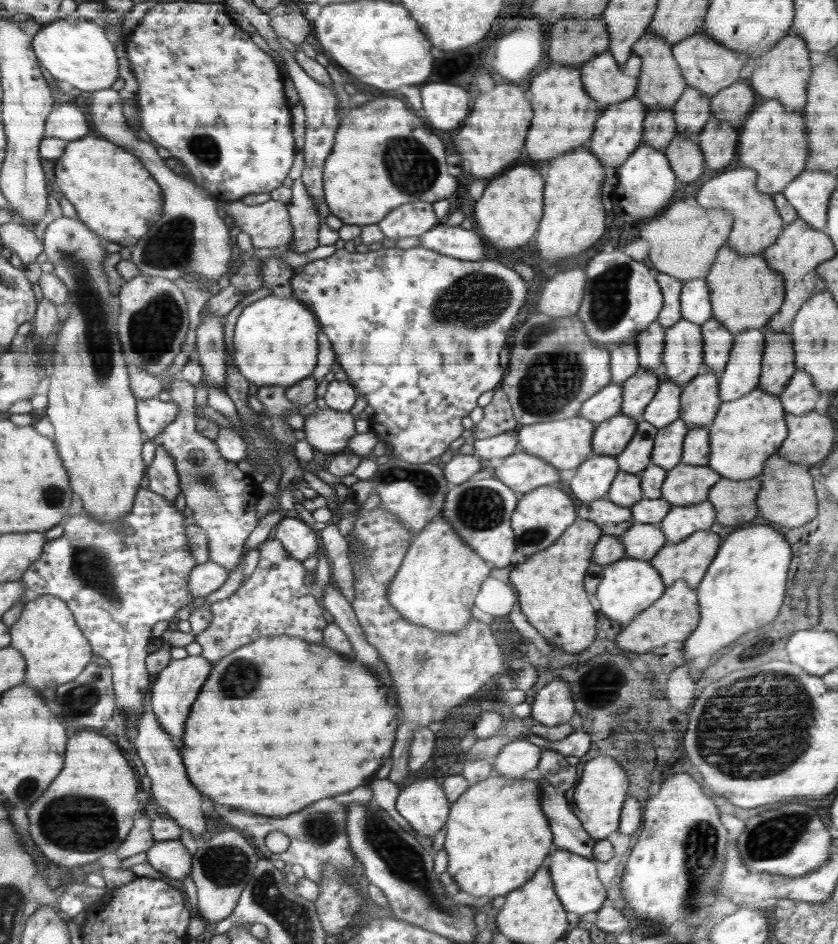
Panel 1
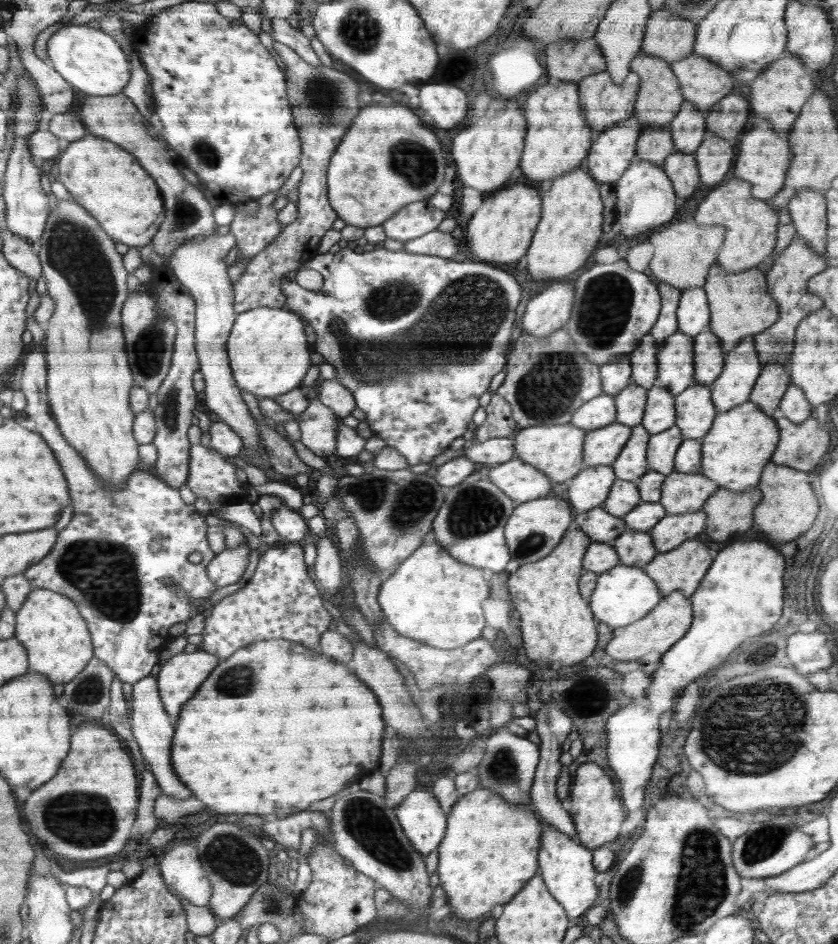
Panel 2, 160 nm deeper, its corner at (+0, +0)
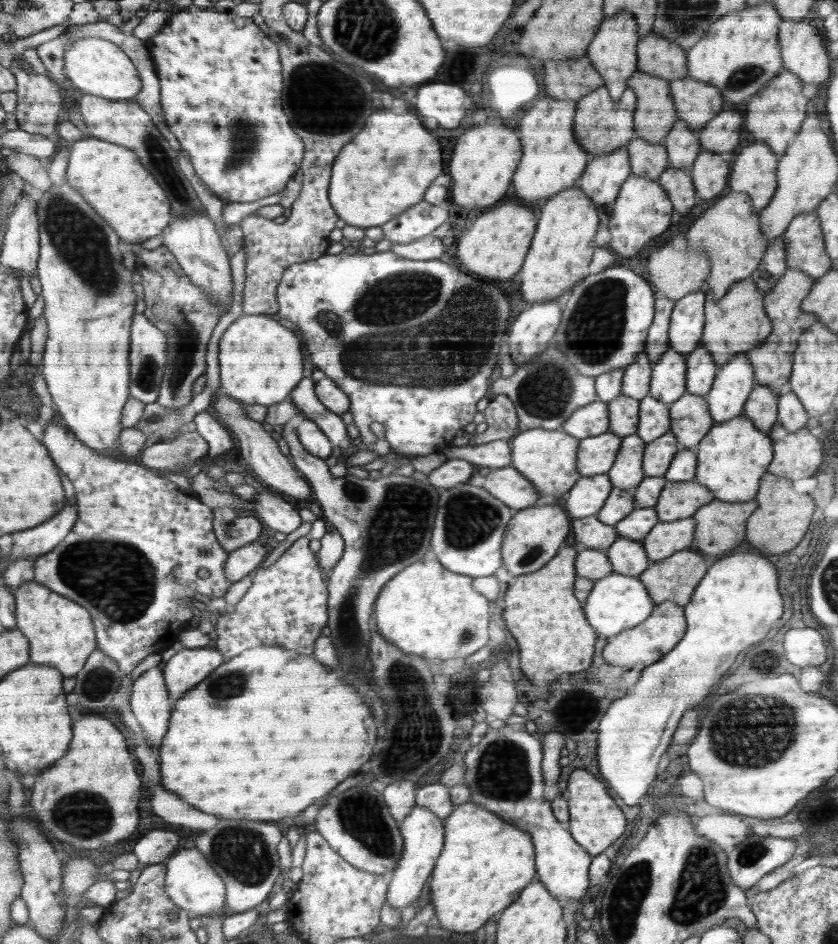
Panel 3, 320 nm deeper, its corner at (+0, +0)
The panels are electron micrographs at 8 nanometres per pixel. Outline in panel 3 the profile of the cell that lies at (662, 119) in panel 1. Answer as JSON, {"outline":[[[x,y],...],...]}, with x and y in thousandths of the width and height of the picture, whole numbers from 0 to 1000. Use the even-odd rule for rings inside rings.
{"outline":[[[759,145],[747,156],[757,186],[784,190],[798,176],[792,150],[778,153],[771,146]]]}

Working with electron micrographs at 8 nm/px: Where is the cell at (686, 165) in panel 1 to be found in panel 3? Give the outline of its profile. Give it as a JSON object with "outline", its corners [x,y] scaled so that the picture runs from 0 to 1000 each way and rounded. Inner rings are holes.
{"outline":[[[797,176],[783,190],[792,198],[802,215],[802,237],[809,237],[828,218],[828,193],[825,183]]]}

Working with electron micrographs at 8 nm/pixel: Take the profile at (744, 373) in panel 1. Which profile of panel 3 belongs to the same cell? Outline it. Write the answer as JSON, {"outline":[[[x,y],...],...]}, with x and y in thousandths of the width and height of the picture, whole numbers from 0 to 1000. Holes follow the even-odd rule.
{"outline":[[[881,374],[858,389],[848,412],[840,419],[853,449],[883,441],[902,408],[899,388],[889,375]]]}

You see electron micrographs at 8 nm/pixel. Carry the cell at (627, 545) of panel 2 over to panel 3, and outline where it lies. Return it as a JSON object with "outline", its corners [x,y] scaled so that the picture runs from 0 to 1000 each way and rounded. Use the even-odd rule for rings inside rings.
{"outline":[[[737,570],[721,583],[728,593],[730,605],[761,611],[778,599],[766,573]]]}

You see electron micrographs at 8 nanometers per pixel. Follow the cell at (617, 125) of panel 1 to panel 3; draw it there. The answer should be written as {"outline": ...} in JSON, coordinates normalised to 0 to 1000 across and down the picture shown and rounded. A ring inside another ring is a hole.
{"outline":[[[743,155],[730,162],[710,165],[691,195],[693,201],[712,214],[721,226],[728,226],[729,217],[736,212],[741,197],[752,185],[751,161]]]}

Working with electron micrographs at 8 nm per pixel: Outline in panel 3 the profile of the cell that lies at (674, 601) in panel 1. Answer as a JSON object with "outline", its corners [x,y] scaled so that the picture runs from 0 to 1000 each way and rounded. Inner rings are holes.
{"outline":[[[801,636],[790,638],[784,640],[779,649],[764,662],[755,663],[729,675],[721,685],[718,695],[721,695],[723,703],[730,703],[730,706],[747,706],[747,708],[757,708],[761,703],[776,706],[807,686],[820,667],[817,643]]]}

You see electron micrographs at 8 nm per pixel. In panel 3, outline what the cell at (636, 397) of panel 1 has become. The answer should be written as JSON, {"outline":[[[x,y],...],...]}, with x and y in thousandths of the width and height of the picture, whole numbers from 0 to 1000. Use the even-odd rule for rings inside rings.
{"outline":[[[740,418],[727,427],[727,458],[742,466],[760,459],[764,449],[764,423]]]}

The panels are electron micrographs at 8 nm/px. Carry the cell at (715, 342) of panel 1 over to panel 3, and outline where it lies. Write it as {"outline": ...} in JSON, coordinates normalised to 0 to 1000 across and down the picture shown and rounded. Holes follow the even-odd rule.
{"outline":[[[837,365],[821,376],[819,382],[821,388],[819,414],[823,417],[841,419],[857,396],[858,388],[851,382],[846,371]]]}

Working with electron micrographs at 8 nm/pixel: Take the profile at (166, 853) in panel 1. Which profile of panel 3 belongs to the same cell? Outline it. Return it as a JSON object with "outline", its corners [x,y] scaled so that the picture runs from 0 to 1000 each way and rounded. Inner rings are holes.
{"outline":[[[234,898],[217,900],[210,907],[204,906],[197,915],[200,917],[198,943],[202,951],[214,962],[227,965],[227,971],[241,971],[253,967],[271,968],[267,960],[267,952],[270,952],[267,933],[258,926],[239,900]]]}

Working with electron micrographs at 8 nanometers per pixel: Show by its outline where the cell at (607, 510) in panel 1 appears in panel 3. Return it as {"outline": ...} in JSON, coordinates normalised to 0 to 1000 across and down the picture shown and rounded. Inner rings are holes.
{"outline":[[[709,544],[685,550],[684,574],[691,574],[698,582],[724,582],[739,568],[732,557],[721,555]]]}

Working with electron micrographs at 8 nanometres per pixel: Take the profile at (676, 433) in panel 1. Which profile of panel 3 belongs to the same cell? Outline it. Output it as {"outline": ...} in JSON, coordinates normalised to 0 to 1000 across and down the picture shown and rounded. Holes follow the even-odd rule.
{"outline":[[[801,457],[771,469],[768,480],[770,504],[792,504],[810,479],[810,470]]]}

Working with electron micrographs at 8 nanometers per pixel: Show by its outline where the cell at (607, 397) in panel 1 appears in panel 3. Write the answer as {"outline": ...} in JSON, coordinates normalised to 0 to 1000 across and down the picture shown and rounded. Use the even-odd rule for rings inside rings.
{"outline":[[[711,424],[689,433],[668,456],[692,466],[727,457],[727,429]]]}

